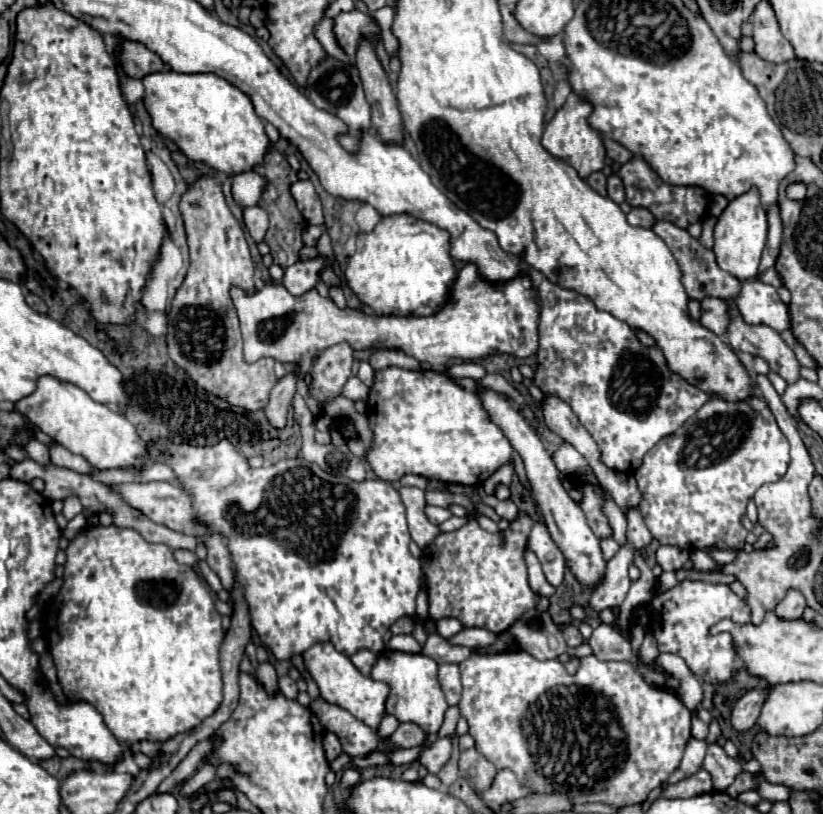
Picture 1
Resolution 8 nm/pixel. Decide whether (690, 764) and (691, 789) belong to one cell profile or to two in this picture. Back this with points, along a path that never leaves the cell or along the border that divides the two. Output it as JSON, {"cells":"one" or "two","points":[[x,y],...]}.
{"cells":"two","points":[[665,785],[677,784],[678,782],[681,782],[682,780],[685,780],[686,778],[689,778],[690,776],[696,774]]}

